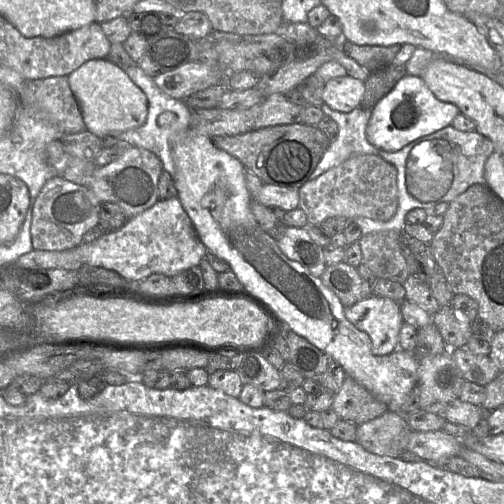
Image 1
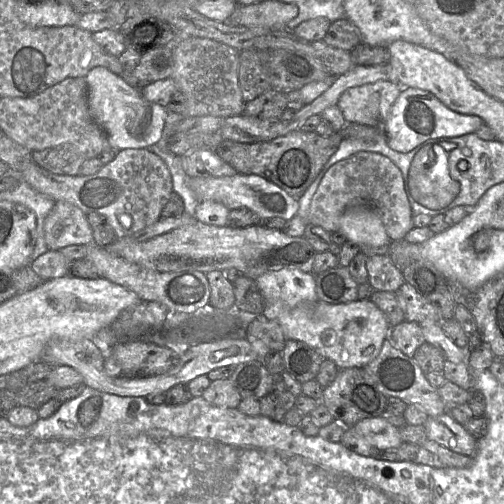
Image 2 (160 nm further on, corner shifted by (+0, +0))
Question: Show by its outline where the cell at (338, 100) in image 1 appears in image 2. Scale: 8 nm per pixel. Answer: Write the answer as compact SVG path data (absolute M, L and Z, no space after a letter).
M380 80L374 83L367 83L361 86L355 86L347 89L339 98L337 106L343 113L347 123L357 123L371 127L382 127L384 131L384 124L388 119L390 110L401 94L402 87L395 82Z

